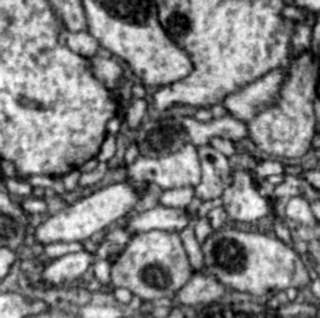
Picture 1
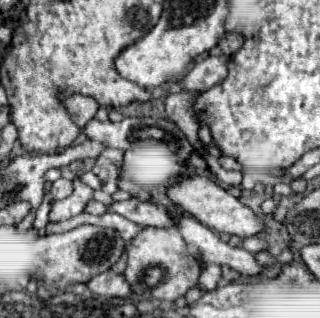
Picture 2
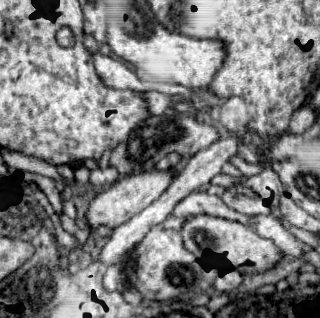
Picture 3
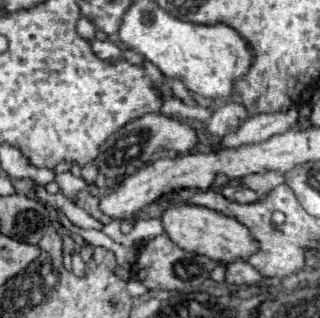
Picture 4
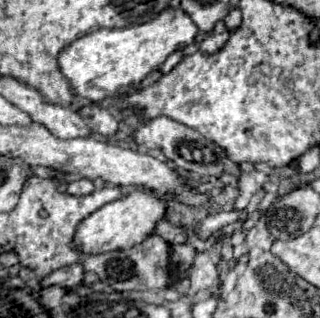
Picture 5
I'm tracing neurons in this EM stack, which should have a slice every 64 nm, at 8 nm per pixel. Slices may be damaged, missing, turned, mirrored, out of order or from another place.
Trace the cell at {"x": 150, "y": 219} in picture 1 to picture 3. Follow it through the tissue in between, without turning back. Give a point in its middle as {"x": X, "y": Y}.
{"x": 198, "y": 203}

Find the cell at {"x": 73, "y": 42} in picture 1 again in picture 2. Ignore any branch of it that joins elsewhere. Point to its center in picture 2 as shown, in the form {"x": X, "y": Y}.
{"x": 229, "y": 43}

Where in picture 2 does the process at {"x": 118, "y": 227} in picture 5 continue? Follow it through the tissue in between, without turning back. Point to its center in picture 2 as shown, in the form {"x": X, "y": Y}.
{"x": 59, "y": 260}

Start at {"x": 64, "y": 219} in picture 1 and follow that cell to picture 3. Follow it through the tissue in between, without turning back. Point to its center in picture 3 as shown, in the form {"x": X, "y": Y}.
{"x": 117, "y": 206}

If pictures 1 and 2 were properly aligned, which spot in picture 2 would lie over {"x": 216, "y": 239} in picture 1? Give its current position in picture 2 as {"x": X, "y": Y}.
{"x": 104, "y": 236}

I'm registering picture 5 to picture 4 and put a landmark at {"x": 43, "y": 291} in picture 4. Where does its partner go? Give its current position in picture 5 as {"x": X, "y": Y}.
{"x": 269, "y": 288}

